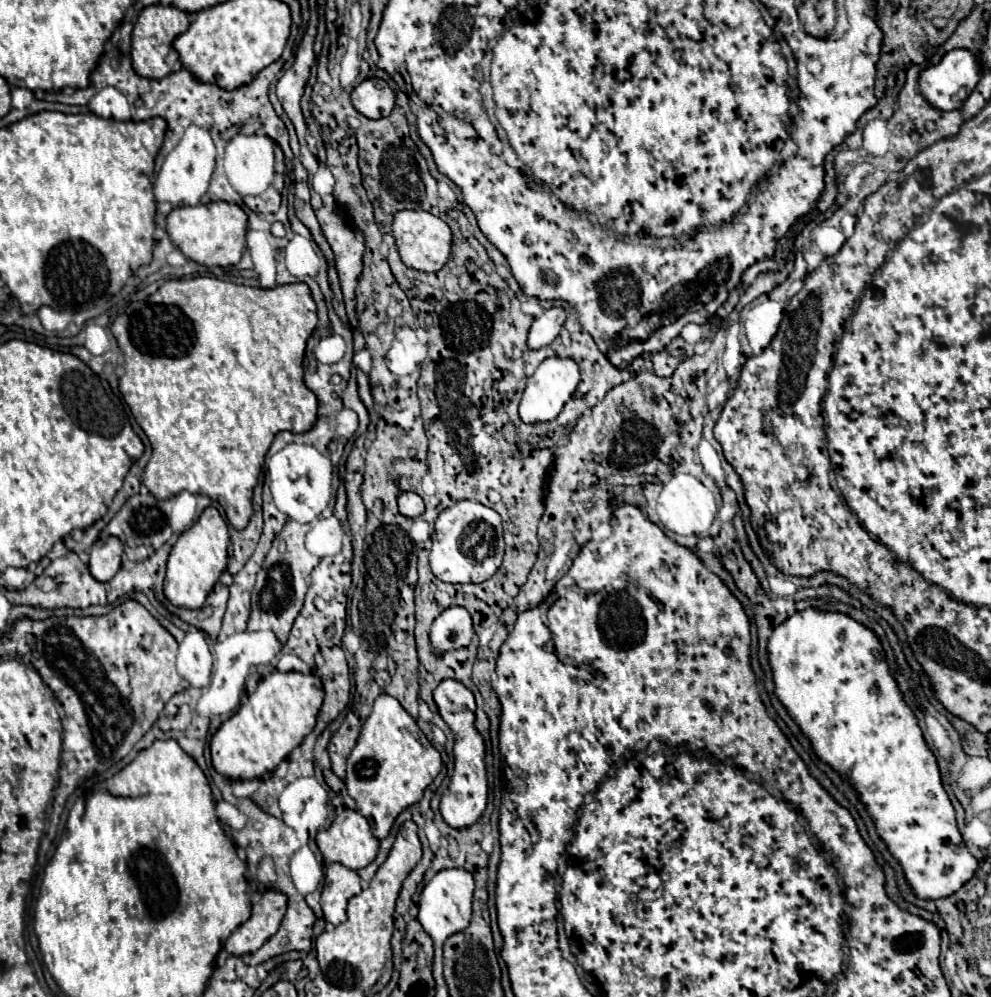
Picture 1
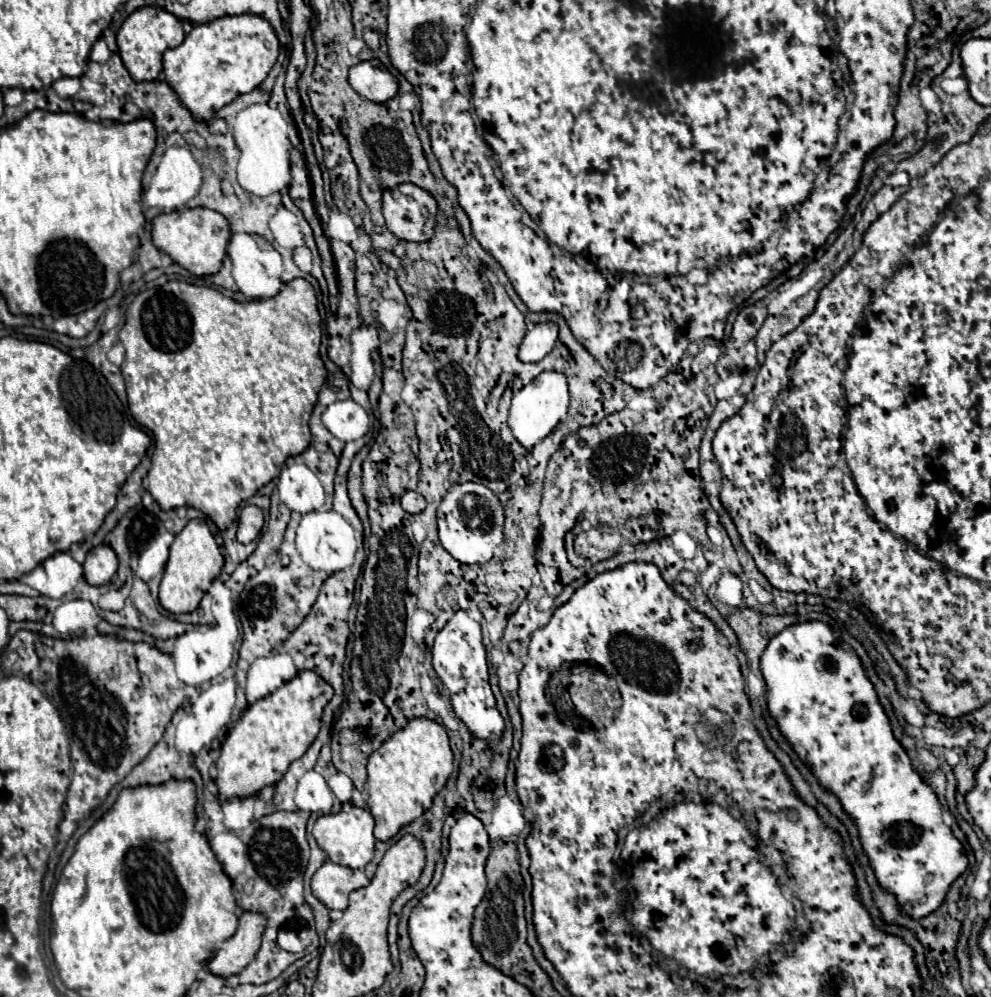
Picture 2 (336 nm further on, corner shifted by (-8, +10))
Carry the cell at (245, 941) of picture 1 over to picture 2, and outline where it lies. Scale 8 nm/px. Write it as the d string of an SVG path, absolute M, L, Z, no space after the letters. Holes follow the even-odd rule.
M242 913L236 933L226 939L208 961L210 973L218 977L238 975L258 953L264 929L266 921L260 913Z

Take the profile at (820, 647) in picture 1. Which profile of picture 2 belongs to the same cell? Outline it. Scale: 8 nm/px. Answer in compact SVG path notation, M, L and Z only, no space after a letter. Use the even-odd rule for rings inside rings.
M808 621L790 625L772 637L762 653L760 669L766 681L768 713L776 719L780 733L792 745L796 755L810 767L820 785L834 793L840 799L842 809L854 819L860 843L876 873L878 885L892 893L900 911L912 919L922 919L936 911L952 881L968 867L968 859L962 843L942 821L942 807L936 793L914 771L906 751L894 739L890 721L858 655L854 651L846 653L826 623Z

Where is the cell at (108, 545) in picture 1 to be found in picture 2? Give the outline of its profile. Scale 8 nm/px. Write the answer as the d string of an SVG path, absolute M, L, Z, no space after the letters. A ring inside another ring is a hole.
M98 545L86 555L82 567L84 567L84 579L90 585L106 585L110 583L110 579L118 569L118 559L116 553L112 553L112 547Z

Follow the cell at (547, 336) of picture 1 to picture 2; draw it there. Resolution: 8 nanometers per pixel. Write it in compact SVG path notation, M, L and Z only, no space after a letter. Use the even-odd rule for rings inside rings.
M538 323L530 327L530 331L526 333L520 345L518 359L522 363L538 363L552 351L556 337L558 337L558 329L554 323Z

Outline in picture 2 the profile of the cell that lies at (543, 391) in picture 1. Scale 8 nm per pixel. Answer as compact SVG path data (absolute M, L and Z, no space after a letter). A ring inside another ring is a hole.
M540 373L532 383L522 387L514 397L508 413L508 425L512 429L514 439L526 447L532 449L536 443L540 443L544 437L548 437L554 427L564 421L566 411L568 411L568 383L562 373Z

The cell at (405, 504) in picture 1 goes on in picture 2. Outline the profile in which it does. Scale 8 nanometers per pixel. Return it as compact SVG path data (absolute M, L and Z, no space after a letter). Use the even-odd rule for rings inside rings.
M406 491L400 501L402 501L402 507L404 507L408 513L422 513L422 511L426 509L424 497L422 497L420 493L416 493L416 491Z

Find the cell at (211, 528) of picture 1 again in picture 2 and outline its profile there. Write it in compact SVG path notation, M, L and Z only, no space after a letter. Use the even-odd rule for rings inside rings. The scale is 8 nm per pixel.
M204 519L188 521L188 525L176 535L174 543L170 545L170 559L166 563L164 577L160 581L160 593L158 593L160 605L174 615L196 611L202 595L208 591L210 583L218 577L222 565L224 565L224 557L206 521Z

